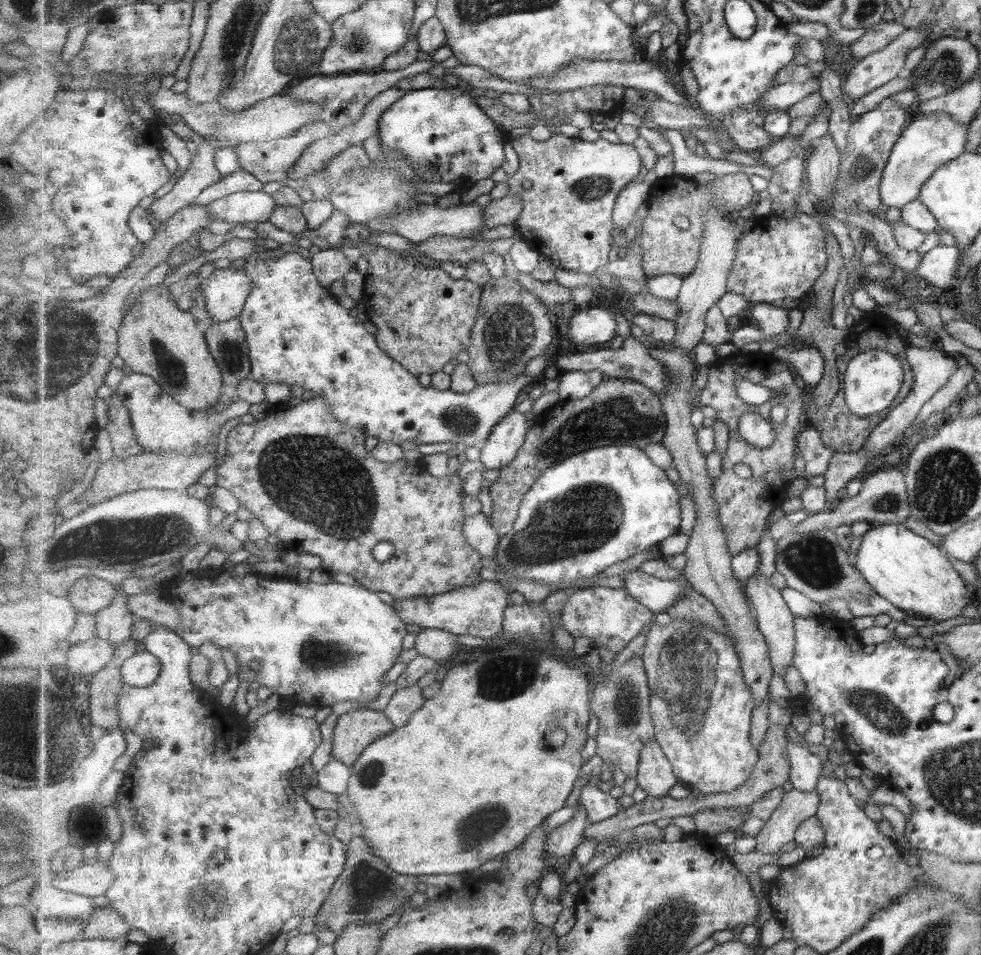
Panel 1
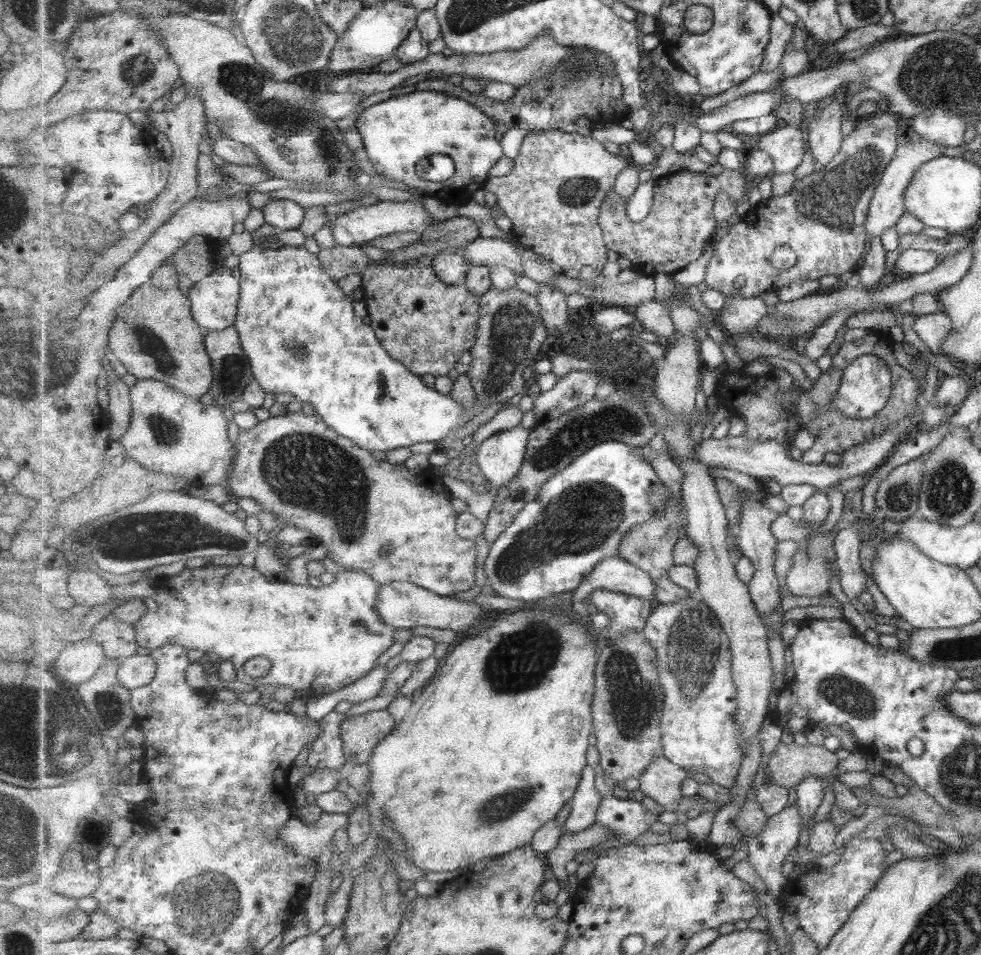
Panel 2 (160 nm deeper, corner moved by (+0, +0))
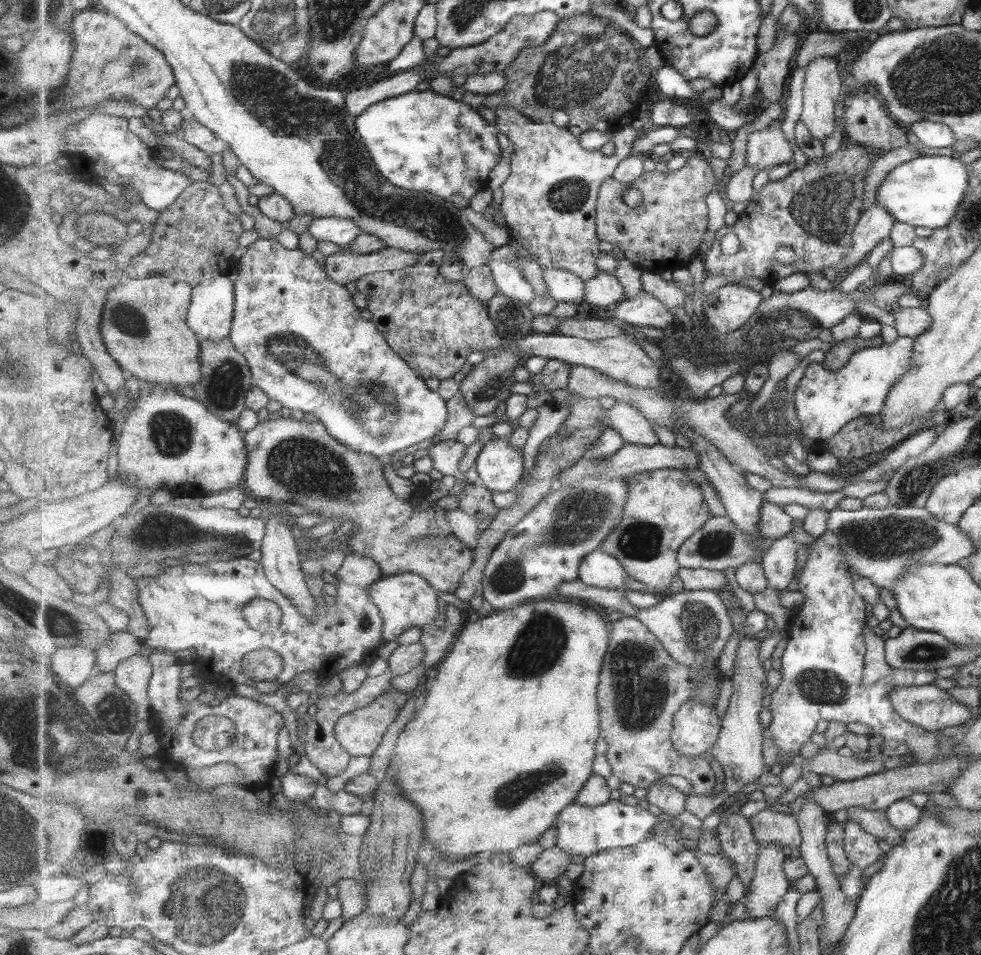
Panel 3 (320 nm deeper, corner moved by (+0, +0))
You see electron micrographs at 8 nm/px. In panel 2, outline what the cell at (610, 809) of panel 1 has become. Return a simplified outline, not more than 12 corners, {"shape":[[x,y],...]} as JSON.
{"shape":[[603,796],[596,822],[624,844],[659,822],[640,802]]}

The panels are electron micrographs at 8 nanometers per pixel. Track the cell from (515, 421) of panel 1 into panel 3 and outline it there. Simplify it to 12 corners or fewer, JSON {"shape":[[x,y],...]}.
{"shape":[[494,438],[477,457],[479,482],[508,495],[524,478],[524,451]]}

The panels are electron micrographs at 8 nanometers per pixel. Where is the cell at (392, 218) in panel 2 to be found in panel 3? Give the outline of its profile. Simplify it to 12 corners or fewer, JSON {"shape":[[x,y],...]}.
{"shape":[[313,218],[308,232],[343,248],[359,236],[350,218]]}

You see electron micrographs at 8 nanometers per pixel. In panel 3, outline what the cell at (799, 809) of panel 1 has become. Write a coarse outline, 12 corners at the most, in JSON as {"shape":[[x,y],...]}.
{"shape":[[779,844],[761,846],[746,908],[774,914],[791,889]]}

